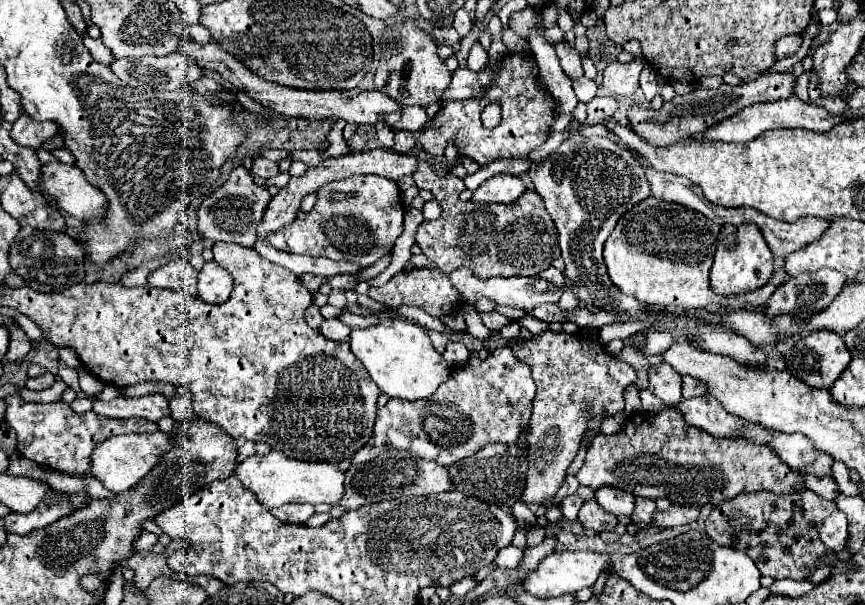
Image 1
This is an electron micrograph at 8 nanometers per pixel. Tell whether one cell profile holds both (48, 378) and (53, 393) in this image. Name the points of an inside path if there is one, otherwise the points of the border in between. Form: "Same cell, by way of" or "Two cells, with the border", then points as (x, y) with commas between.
Two cells, with the border (25, 387), (34, 391), (45, 390), (52, 386), (55, 383), (55, 381)

